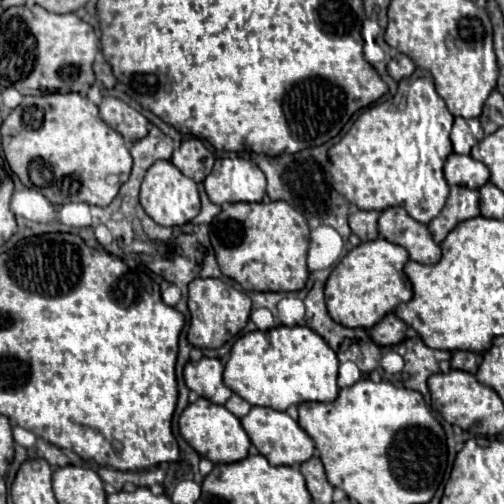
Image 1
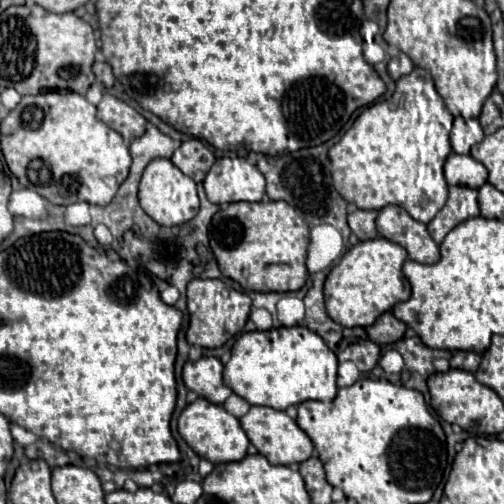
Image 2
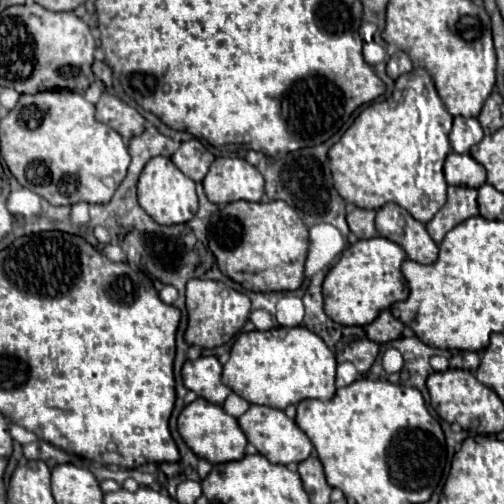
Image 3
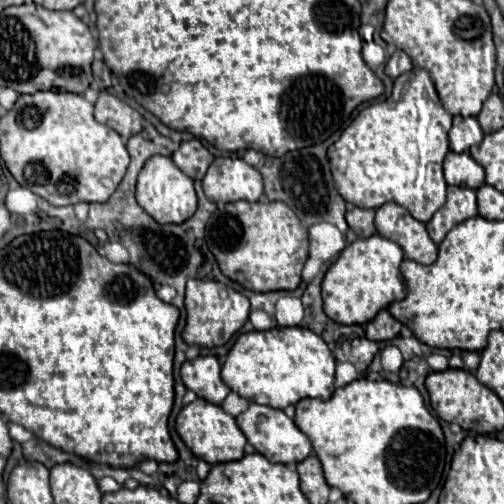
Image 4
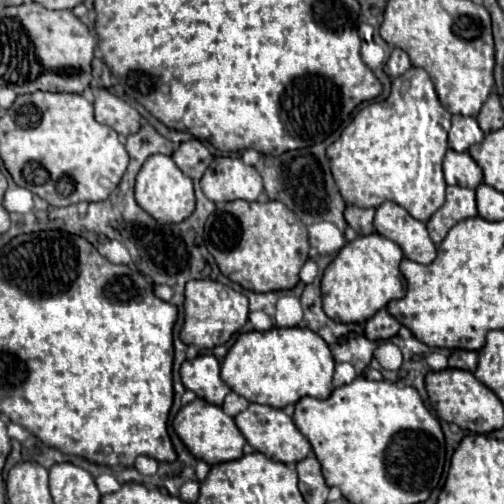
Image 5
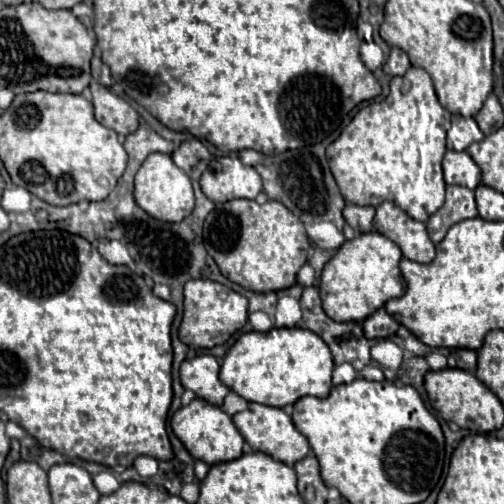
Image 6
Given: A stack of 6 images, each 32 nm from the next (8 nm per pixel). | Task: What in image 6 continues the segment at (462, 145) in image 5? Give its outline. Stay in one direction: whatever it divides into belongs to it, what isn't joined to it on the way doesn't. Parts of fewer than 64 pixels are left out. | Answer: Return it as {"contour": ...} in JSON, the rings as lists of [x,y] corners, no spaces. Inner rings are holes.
{"contour":[[[452,116],[452,128],[448,130],[446,146],[450,150],[466,150],[470,144],[484,140],[484,134],[480,132],[478,124],[474,118],[464,118],[464,116]]]}

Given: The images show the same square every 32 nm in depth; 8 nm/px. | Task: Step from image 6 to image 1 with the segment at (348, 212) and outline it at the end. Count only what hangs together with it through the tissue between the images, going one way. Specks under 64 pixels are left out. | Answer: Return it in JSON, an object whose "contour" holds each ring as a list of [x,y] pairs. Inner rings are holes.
{"contour":[[[358,210],[358,212],[350,214],[348,222],[350,222],[352,232],[362,242],[368,242],[368,240],[376,240],[378,238],[378,212],[374,212],[374,210],[370,210],[370,212]]]}

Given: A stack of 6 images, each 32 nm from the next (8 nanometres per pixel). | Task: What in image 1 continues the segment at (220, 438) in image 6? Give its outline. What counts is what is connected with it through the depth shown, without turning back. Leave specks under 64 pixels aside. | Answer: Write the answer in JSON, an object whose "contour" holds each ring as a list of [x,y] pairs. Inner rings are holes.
{"contour":[[[198,398],[194,404],[188,404],[188,408],[180,416],[180,434],[182,438],[204,458],[208,458],[214,464],[220,462],[238,462],[248,456],[250,438],[244,432],[240,420],[228,412],[224,406],[212,404],[206,398]]]}

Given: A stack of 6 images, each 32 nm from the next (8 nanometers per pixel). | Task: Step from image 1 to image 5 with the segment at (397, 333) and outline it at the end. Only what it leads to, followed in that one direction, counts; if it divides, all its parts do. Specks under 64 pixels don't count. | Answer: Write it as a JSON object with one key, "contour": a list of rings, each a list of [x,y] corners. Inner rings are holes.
{"contour":[[[386,308],[378,310],[372,318],[366,320],[364,332],[368,340],[390,340],[400,330],[400,322],[386,312]]]}

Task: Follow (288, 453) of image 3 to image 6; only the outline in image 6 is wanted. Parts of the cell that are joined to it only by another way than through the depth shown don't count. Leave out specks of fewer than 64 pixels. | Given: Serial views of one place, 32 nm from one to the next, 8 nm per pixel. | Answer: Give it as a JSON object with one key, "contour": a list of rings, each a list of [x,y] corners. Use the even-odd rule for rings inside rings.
{"contour":[[[250,402],[248,410],[238,412],[236,416],[232,416],[232,420],[234,420],[238,432],[242,434],[242,438],[252,446],[252,450],[264,452],[264,454],[268,454],[284,464],[292,466],[294,462],[302,460],[310,452],[308,440],[296,430],[292,418],[282,408],[272,408],[272,406]]]}

